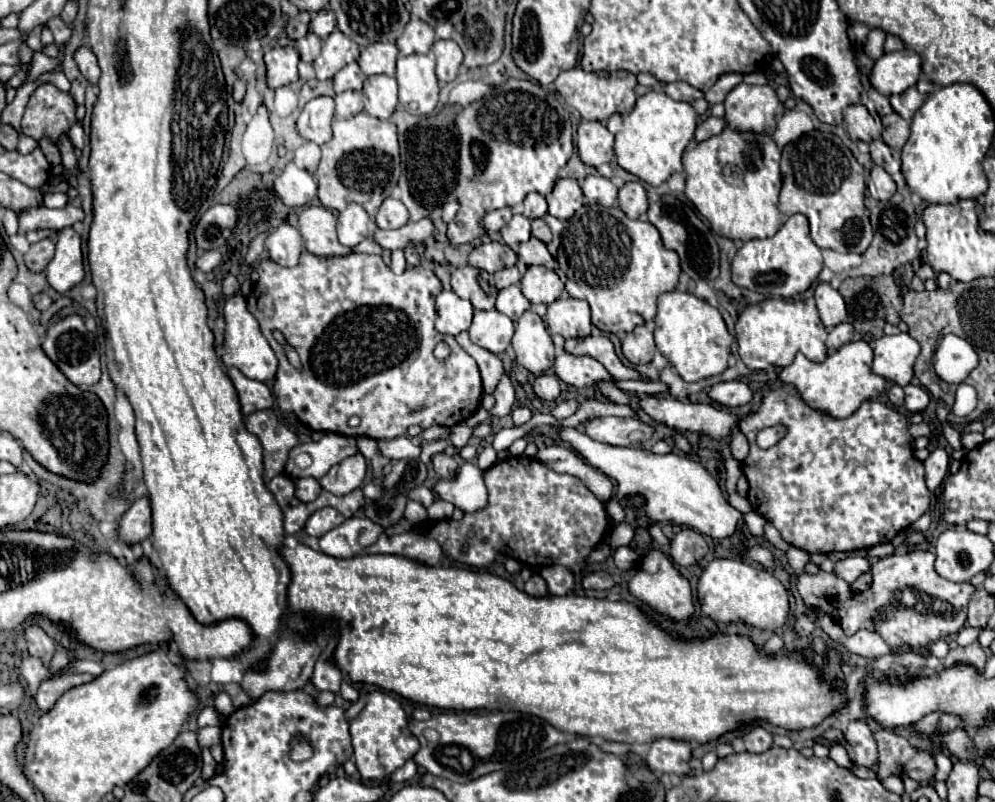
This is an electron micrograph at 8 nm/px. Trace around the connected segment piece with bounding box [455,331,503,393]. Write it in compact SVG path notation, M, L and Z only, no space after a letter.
M467 331L459 333L455 339L477 361L479 371L481 371L481 379L483 379L483 391L485 393L493 393L497 383L499 383L499 379L501 379L501 375L503 375L503 363L501 363L501 359L497 355L489 353L487 349L477 347L475 343L471 343Z

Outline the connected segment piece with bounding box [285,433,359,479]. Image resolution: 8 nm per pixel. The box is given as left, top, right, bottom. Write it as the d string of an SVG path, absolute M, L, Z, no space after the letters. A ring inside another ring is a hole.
M327 433L321 441L297 445L289 455L289 461L285 465L285 475L289 475L291 479L301 479L301 477L321 479L333 465L337 465L345 457L353 457L355 453L359 453L359 449L357 449L357 441L353 437L345 437L339 433ZM299 451L307 451L313 457L311 467L299 469L293 463L293 455Z

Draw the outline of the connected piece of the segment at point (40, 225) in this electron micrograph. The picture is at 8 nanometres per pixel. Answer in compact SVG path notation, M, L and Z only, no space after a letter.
M45 205L33 207L31 211L25 211L19 215L19 233L27 233L33 229L51 229L51 231L63 231L67 227L73 227L73 223L83 221L85 213L81 207L65 205L61 209L49 209Z

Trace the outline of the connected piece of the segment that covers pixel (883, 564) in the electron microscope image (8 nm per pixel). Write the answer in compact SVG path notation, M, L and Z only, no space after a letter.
M789 547L787 559L797 575L797 591L807 607L827 615L835 615L839 611L835 621L843 627L845 635L855 635L863 627L873 629L893 649L907 645L913 651L927 651L929 643L957 635L959 629L965 627L967 605L975 591L975 587L967 581L953 583L943 579L933 567L935 555L931 551L909 551L903 555L875 559L871 569L873 583L865 589L865 593L853 593L843 579L825 571L819 571L819 575L803 573L805 563L809 561L809 553L803 549Z

